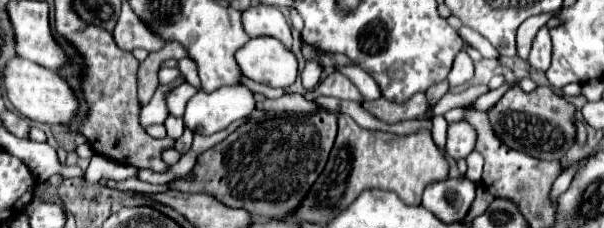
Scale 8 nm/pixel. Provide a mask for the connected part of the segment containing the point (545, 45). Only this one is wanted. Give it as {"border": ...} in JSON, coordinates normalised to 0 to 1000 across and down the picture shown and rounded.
{"border":[[[899,114],[889,140],[889,167],[882,184],[879,237],[876,237],[876,281],[886,307],[906,307],[912,272],[912,167],[909,167],[909,123]]]}

